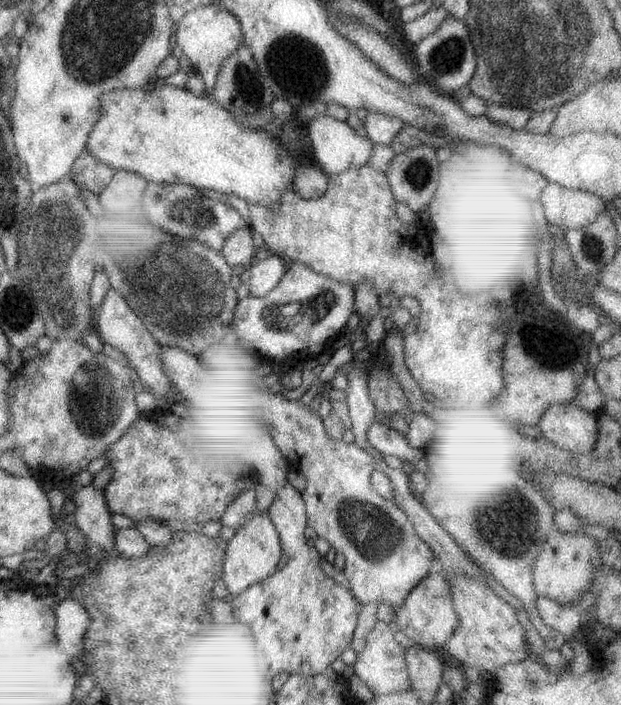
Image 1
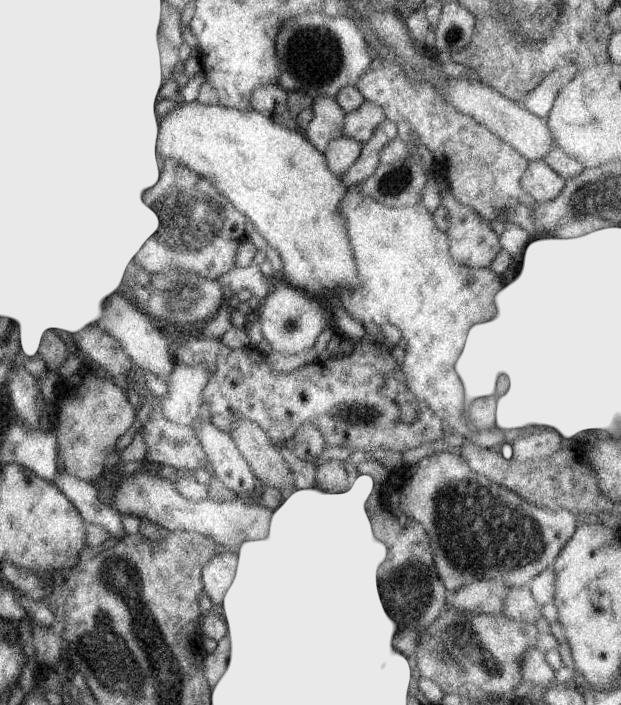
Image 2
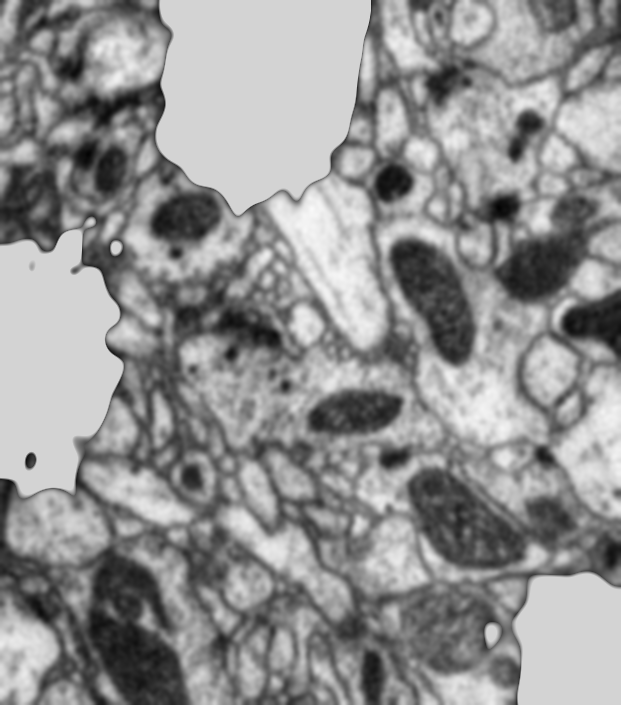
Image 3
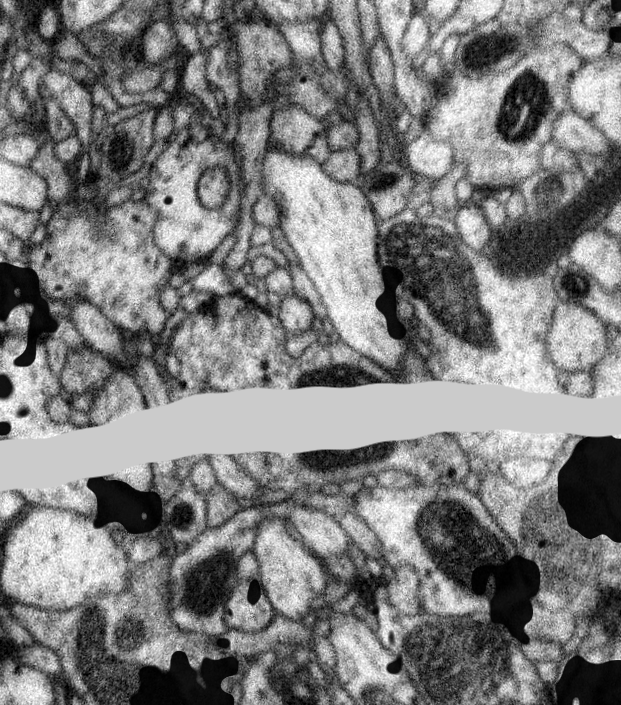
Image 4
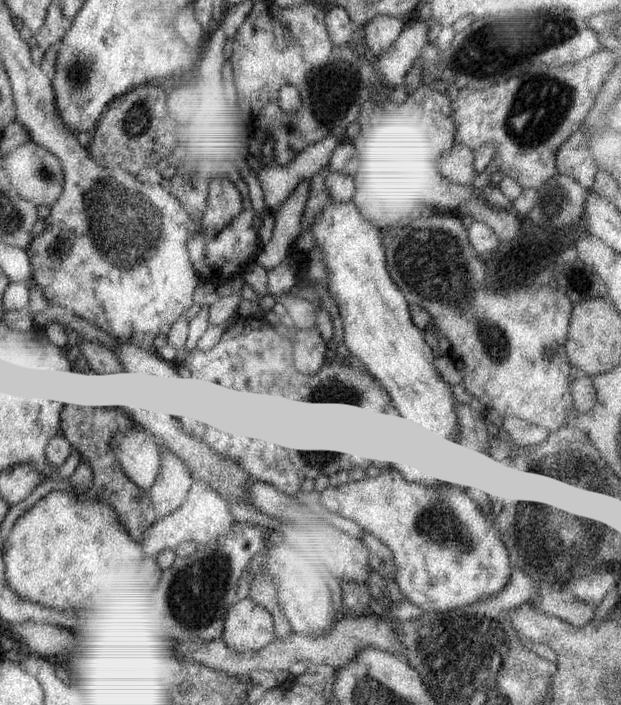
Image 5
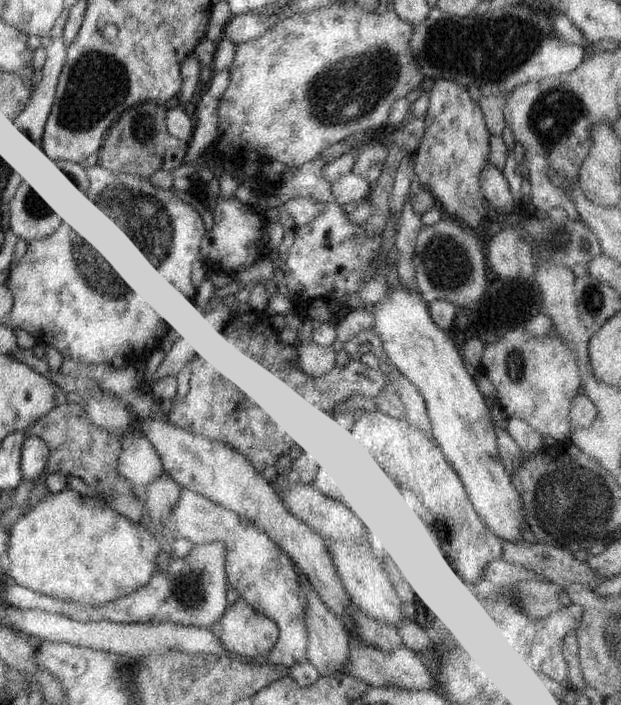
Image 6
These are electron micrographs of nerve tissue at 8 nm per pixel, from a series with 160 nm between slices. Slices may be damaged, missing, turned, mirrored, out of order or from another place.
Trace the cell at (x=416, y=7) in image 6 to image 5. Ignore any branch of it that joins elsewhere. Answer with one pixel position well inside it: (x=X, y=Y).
(x=379, y=34)

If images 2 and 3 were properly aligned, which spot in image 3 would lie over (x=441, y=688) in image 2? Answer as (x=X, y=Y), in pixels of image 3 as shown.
(x=440, y=676)

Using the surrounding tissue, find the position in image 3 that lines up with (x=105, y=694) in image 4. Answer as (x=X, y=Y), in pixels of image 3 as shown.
(x=118, y=656)

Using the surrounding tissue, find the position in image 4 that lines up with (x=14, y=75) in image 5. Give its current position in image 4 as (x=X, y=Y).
(x=9, y=92)

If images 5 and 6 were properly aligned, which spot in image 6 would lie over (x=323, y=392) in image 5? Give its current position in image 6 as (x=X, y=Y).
(x=329, y=382)

